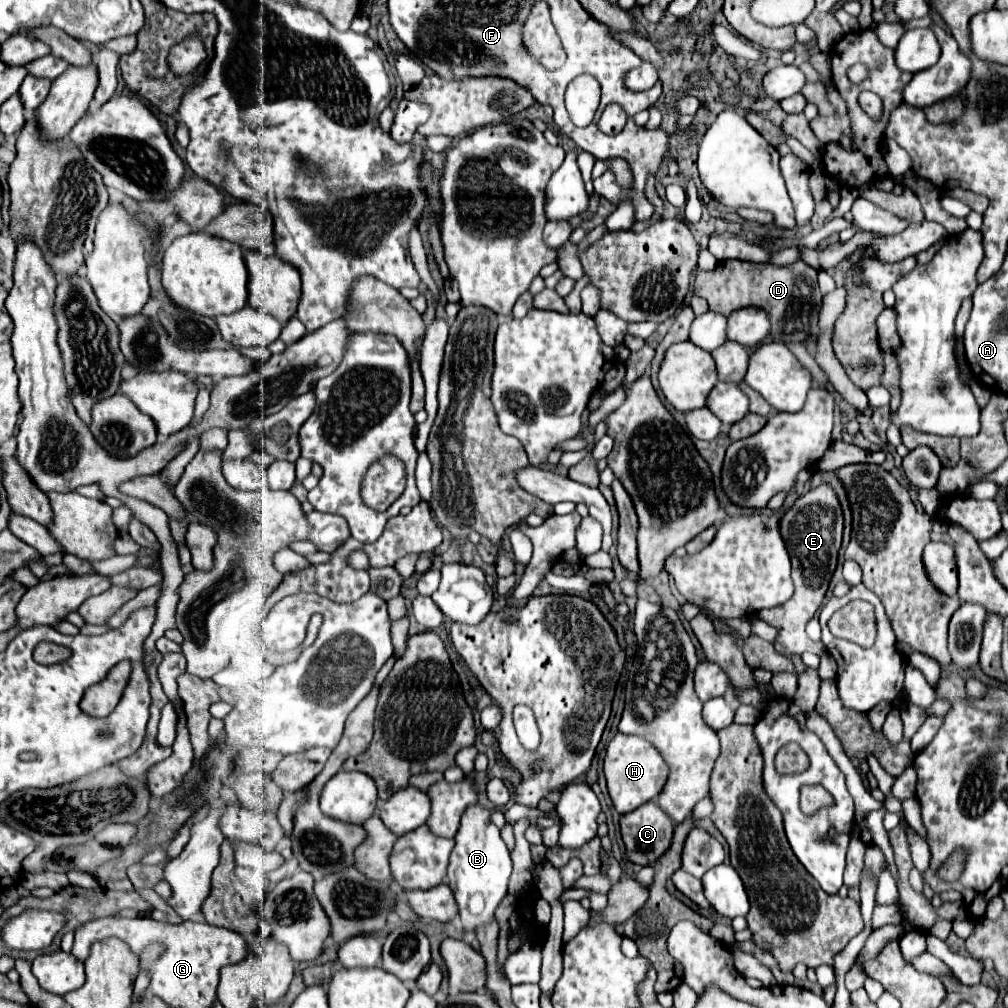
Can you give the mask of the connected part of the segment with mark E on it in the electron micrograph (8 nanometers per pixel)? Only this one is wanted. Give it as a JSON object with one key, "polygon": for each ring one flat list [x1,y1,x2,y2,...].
{"polygon":[[823,482,821,486,799,496,793,502,793,506,781,516,779,530,781,530,781,538,787,546,791,566,793,566,791,576,795,582,795,594,785,604,769,608,769,610,761,610,757,614,767,624,777,628,777,638,775,638,773,646,785,658,801,656,805,650,821,656,825,652,823,642,809,640,805,634,805,626,815,616,817,608,821,606,821,602,825,598,829,580,837,566,837,554,841,548,841,538,843,538,843,510,841,510,841,502,839,502,835,490,831,488,831,484]]}

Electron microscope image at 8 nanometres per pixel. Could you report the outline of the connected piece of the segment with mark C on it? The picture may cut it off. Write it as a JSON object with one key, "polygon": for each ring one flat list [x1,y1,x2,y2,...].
{"polygon":[[653,800,623,814,621,836,627,848,627,858,639,866,653,866,669,848,673,828,673,820]]}

